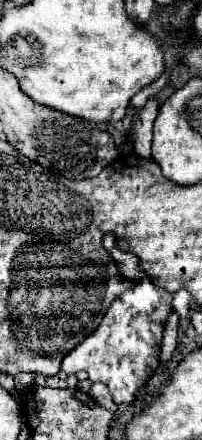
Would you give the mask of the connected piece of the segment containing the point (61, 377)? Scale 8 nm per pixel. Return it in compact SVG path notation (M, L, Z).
M59 371L53 377L45 377L45 375L35 375L35 383L41 387L59 387L59 389L75 389L77 387L77 377L69 375L65 371Z

